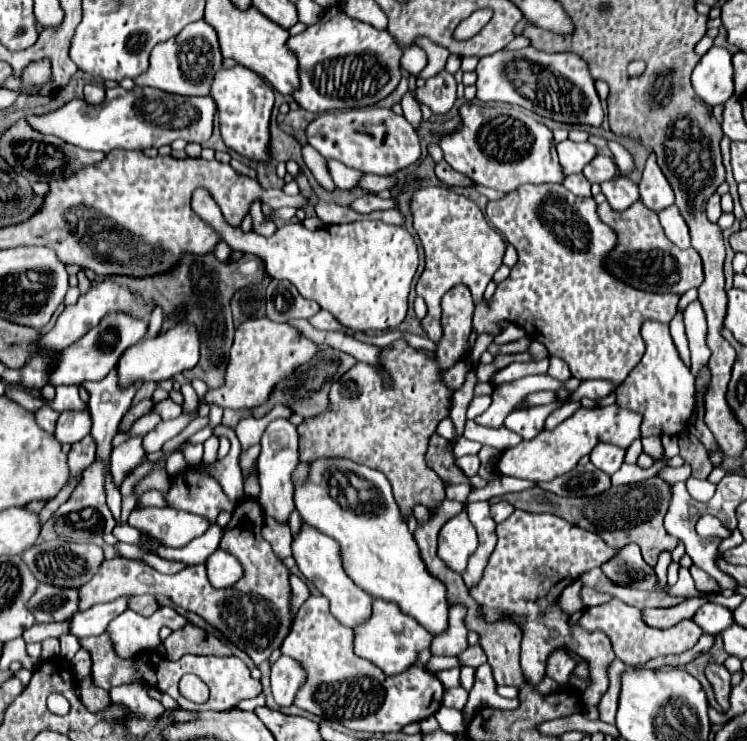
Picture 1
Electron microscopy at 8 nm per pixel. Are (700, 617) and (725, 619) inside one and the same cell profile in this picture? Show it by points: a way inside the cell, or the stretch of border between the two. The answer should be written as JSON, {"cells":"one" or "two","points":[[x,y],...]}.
{"cells":"one","points":[[713,623]]}

